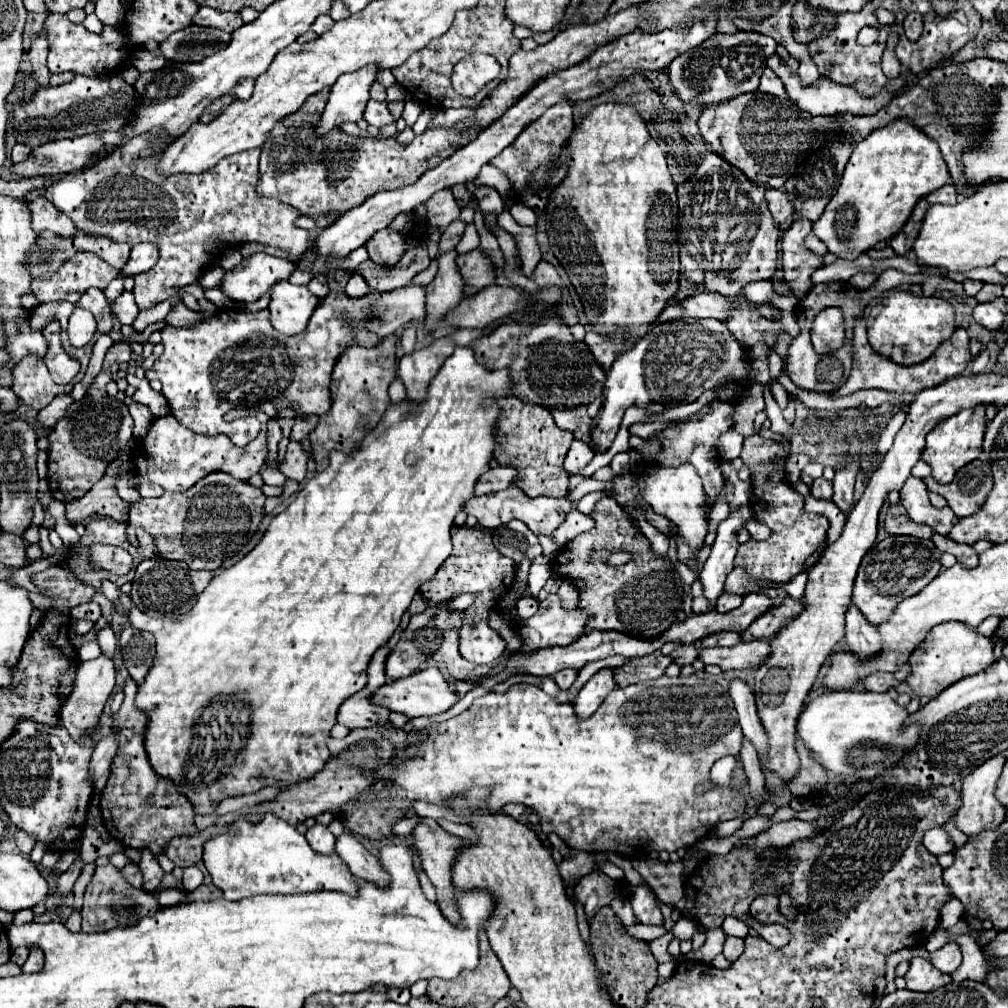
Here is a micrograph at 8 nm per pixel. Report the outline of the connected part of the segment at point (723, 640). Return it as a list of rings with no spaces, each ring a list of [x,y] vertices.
[[[717,632],[711,636],[705,636],[705,640],[697,640],[695,646],[697,648],[707,648],[707,646],[733,646],[737,644],[737,640],[741,640],[741,634],[737,632]]]

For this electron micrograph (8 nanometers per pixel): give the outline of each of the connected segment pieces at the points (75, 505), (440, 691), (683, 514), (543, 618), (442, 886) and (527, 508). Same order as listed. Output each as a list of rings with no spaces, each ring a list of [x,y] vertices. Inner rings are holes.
[[[129,448],[115,460],[115,464],[111,464],[109,472],[105,472],[105,476],[83,498],[71,500],[67,504],[67,512],[65,512],[67,522],[77,524],[77,522],[87,520],[93,514],[111,516],[115,520],[125,522],[125,516],[129,514],[129,504],[117,496],[115,486],[113,486],[113,476],[117,474],[117,468],[127,458],[127,454],[129,454]]]
[[[427,668],[423,672],[417,672],[413,676],[401,678],[401,680],[393,680],[389,684],[383,684],[373,696],[371,702],[377,706],[385,706],[391,712],[399,712],[405,714],[409,718],[415,716],[435,716],[435,714],[443,714],[447,712],[455,702],[459,700],[459,694],[455,690],[449,688],[447,680],[443,678],[443,674],[439,672],[439,668]]]
[[[679,464],[679,466],[653,466],[647,468],[643,476],[639,476],[639,490],[641,496],[651,508],[671,520],[679,528],[679,536],[689,546],[693,554],[697,554],[704,544],[707,536],[707,514],[703,510],[705,504],[705,490],[701,484],[699,474],[691,464]]]
[[[551,594],[539,604],[537,614],[525,620],[525,648],[521,650],[541,650],[571,644],[585,632],[587,618],[589,614],[581,608],[581,604],[567,610],[563,608],[561,598]]]
[[[419,818],[417,826],[411,832],[411,846],[415,848],[415,852],[417,852],[419,860],[421,860],[421,868],[425,870],[425,874],[429,876],[429,880],[435,886],[437,902],[439,902],[441,910],[453,922],[457,922],[457,908],[453,906],[453,886],[451,886],[449,868],[453,866],[453,856],[457,854],[457,848],[461,848],[461,844],[467,844],[467,842],[463,838],[459,838],[459,836],[447,834],[433,818]]]
[[[511,486],[501,492],[473,496],[471,500],[465,502],[463,510],[467,514],[475,516],[483,528],[497,528],[499,524],[505,524],[505,522],[517,518],[517,520],[525,522],[531,532],[543,534],[543,536],[553,536],[553,532],[557,530],[557,524],[561,524],[561,520],[565,520],[565,516],[571,512],[571,508],[573,508],[573,502],[569,498],[549,498],[549,496],[531,498],[521,488]]]

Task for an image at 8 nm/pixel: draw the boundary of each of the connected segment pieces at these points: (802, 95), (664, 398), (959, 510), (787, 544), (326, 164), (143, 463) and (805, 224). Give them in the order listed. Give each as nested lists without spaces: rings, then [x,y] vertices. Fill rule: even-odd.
[[[773,54],[769,60],[767,60],[767,66],[783,80],[785,88],[787,88],[787,94],[793,102],[797,102],[797,106],[813,116],[835,116],[835,114],[845,114],[845,112],[851,112],[851,114],[875,114],[879,112],[881,108],[885,108],[889,104],[889,100],[895,96],[893,92],[881,88],[875,96],[863,96],[859,94],[853,86],[847,86],[847,84],[839,84],[839,82],[833,82],[833,80],[827,80],[827,78],[819,78],[815,84],[811,84],[809,88],[799,88],[799,78],[793,76],[787,68],[787,64],[777,56]]]
[[[681,318],[657,322],[631,350],[617,356],[603,388],[603,406],[591,424],[593,452],[609,450],[627,408],[639,406],[663,412],[683,402],[697,400],[703,392],[727,382],[753,380],[755,372],[747,362],[747,352],[731,336],[729,328],[715,318]]]
[[[973,460],[961,470],[957,470],[957,476],[963,480],[953,480],[951,484],[939,484],[933,480],[933,476],[925,478],[925,484],[931,492],[937,492],[945,496],[949,502],[949,508],[959,516],[965,518],[985,502],[985,496],[991,488],[991,468],[985,460]]]
[[[749,436],[745,438],[743,442],[743,452],[741,452],[741,460],[751,468],[751,476],[753,476],[753,482],[751,482],[751,508],[755,510],[755,516],[759,522],[765,522],[771,530],[773,530],[773,536],[769,540],[763,540],[763,542],[755,542],[755,540],[749,540],[745,544],[739,546],[739,552],[737,552],[737,558],[735,558],[735,568],[733,572],[727,576],[725,580],[725,592],[735,592],[735,594],[749,594],[749,592],[757,592],[761,590],[761,586],[755,586],[757,580],[765,580],[765,582],[789,582],[793,576],[797,576],[799,572],[807,572],[819,558],[821,558],[821,552],[825,550],[827,546],[827,528],[829,528],[829,522],[825,516],[819,516],[819,514],[803,514],[803,502],[805,498],[799,494],[795,494],[795,490],[791,488],[791,484],[787,482],[787,476],[783,470],[775,468],[773,466],[773,458],[777,456],[779,448],[773,440],[765,440],[761,436]]]
[[[481,104],[469,106],[469,114],[463,120],[447,128],[429,128],[405,146],[399,144],[397,138],[369,140],[349,136],[339,128],[333,128],[331,132],[319,136],[315,132],[317,124],[303,122],[301,126],[287,126],[285,118],[281,118],[275,122],[261,148],[261,176],[257,182],[257,192],[261,196],[291,204],[295,210],[299,210],[299,214],[343,214],[379,190],[397,190],[417,182],[429,168],[435,168],[455,150],[475,140],[481,132],[481,128],[475,126],[479,108]]]
[[[255,412],[255,416],[261,420],[261,432],[245,448],[235,446],[225,434],[203,436],[203,434],[191,432],[189,428],[177,424],[177,420],[173,420],[171,414],[157,418],[133,454],[133,466],[137,474],[135,484],[155,482],[163,486],[165,490],[185,492],[197,480],[201,480],[203,476],[215,470],[233,474],[235,478],[241,478],[241,480],[249,480],[253,474],[261,470],[261,464],[267,458],[267,430],[263,422],[263,414]]]
[[[795,220],[791,228],[783,234],[781,248],[783,248],[783,272],[785,280],[789,282],[793,294],[801,300],[805,292],[811,288],[811,274],[819,266],[823,266],[823,256],[807,250],[803,240],[811,230],[809,220]]]

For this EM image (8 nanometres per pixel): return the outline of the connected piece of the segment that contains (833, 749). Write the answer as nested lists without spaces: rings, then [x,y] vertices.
[[[841,690],[821,694],[805,706],[797,722],[797,736],[805,740],[811,756],[833,774],[845,778],[873,778],[879,770],[855,768],[851,764],[851,750],[859,744],[885,746],[895,754],[913,748],[923,730],[923,724],[913,722],[907,726],[905,724],[907,718],[909,718],[907,708],[899,706],[887,692]]]

